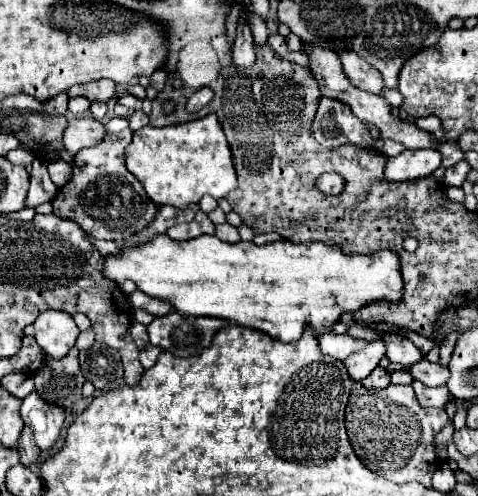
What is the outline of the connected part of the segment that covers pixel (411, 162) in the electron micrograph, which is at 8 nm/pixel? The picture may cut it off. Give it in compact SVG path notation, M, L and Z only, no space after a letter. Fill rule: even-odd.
M405 149L401 155L391 157L385 167L389 181L415 181L433 175L441 165L441 153L437 149Z

